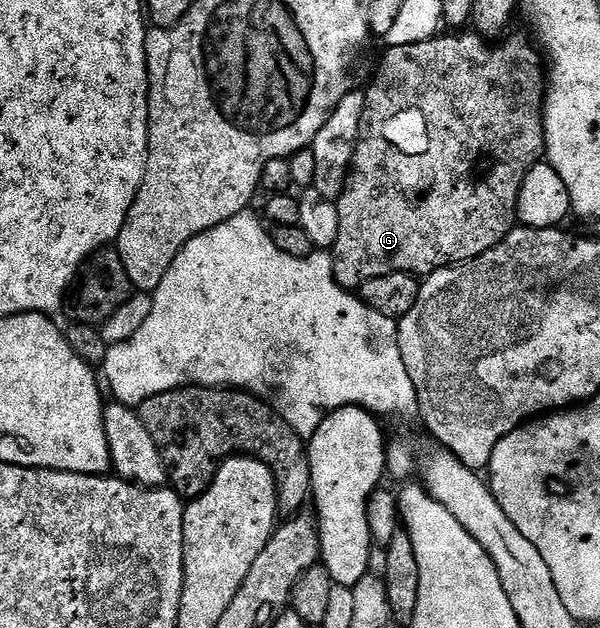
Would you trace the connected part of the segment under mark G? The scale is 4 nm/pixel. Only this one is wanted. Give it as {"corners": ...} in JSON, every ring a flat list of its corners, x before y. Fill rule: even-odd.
{"corners":[[470,33,438,34,427,41,415,45,389,47,382,57,377,72,373,75,369,87,364,88,365,108,361,118,361,128,357,138,357,148,353,154,353,163,349,166,349,176,341,196,336,199,339,209,339,237,331,248,335,281,346,289,359,289,371,277,383,277,387,273,407,271,410,273,428,273,441,267,464,265,470,259,479,257,508,237,518,222,517,198,523,185,523,177,535,164,542,162,545,153,545,88,547,86,547,67,543,55,521,35,502,38,490,42,484,35]]}

